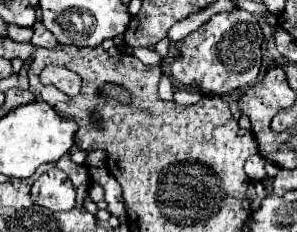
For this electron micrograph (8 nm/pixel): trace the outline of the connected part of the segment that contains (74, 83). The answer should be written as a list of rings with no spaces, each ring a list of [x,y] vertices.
[[[54,65],[46,66],[40,74],[42,84],[53,85],[67,96],[81,90],[81,78],[71,70]]]

